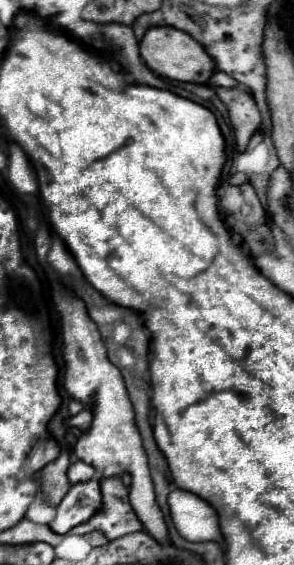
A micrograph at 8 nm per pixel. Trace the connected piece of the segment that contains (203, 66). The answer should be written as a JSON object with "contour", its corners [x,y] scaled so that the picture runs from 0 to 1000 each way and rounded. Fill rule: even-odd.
{"contour":[[[561,46],[507,50],[507,57],[493,57],[486,71],[473,74],[473,96],[520,127],[534,127],[541,135],[582,138],[582,142],[697,149],[731,124],[724,106],[704,99],[684,78],[670,78],[636,57],[616,57],[602,50],[561,50]]]}

